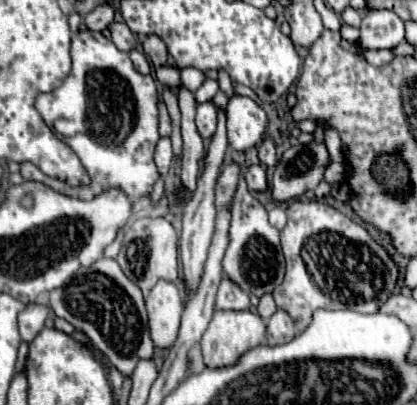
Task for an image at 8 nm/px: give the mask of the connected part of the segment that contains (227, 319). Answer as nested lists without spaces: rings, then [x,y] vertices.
[[[216,311],[208,329],[202,335],[202,355],[204,363],[210,369],[218,367],[230,367],[234,365],[248,349],[254,349],[258,345],[266,343],[266,325],[262,323],[260,315],[252,311]]]

